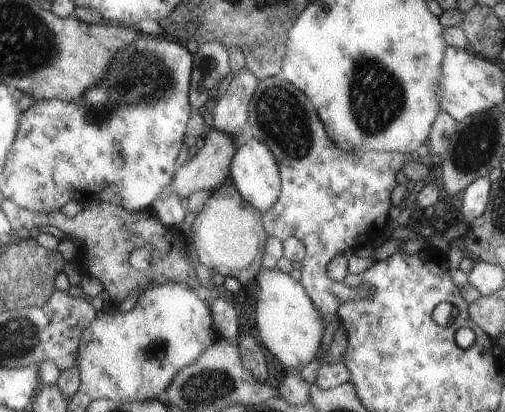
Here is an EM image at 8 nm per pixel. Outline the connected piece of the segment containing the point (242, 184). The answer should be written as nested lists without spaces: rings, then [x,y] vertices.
[[[250,138],[242,146],[236,149],[229,164],[229,177],[227,183],[231,184],[252,208],[263,213],[272,206],[279,193],[278,164],[274,154],[268,150],[266,144]]]

